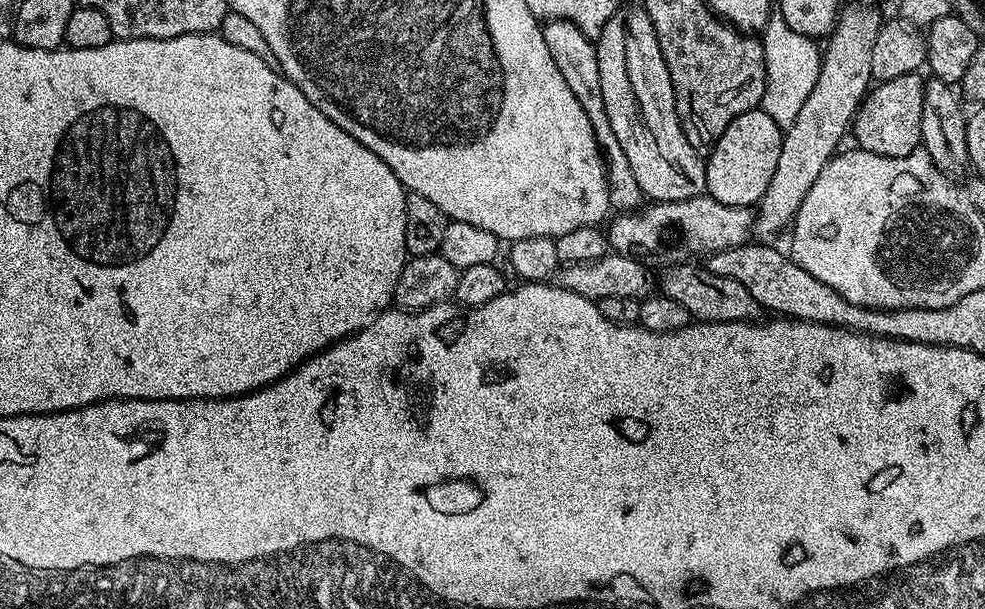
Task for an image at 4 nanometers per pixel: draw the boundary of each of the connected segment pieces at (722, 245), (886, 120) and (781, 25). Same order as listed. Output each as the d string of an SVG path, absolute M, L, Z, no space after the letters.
M707 194L685 196L678 202L652 202L635 212L613 215L611 220L612 225L607 226L606 235L613 253L635 253L645 261L653 260L663 266L688 262L710 252L742 246L753 239L756 227L756 214L752 208L726 206Z
M911 72L902 78L879 81L860 101L856 119L850 125L851 135L856 135L856 148L870 154L882 154L882 158L906 158L906 154L921 147L922 98L925 77Z
M773 14L768 18L768 25L765 26L762 33L762 43L764 46L764 61L766 62L766 82L763 88L763 98L761 108L770 118L774 119L776 124L781 127L788 127L802 110L803 103L809 98L814 90L814 82L818 82L820 73L820 61L822 59L822 48L813 37L806 34L798 34L790 30L783 17L779 14Z

